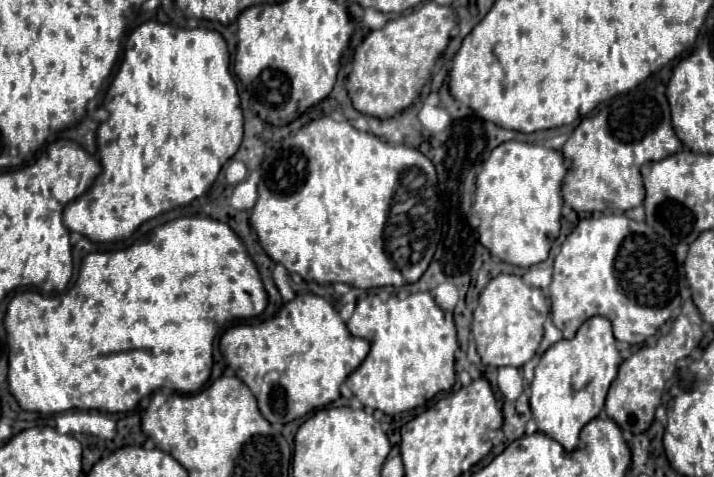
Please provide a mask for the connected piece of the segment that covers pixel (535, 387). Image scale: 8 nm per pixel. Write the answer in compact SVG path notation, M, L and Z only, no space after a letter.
M605 317L587 319L573 339L551 345L535 367L535 379L531 383L531 413L539 431L561 443L565 451L575 451L581 429L603 409L621 361L611 321Z

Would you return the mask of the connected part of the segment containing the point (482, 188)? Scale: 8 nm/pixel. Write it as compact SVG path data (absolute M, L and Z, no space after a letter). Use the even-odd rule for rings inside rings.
M507 141L491 151L477 177L473 209L481 219L479 241L493 257L523 269L547 259L561 229L561 185L565 175L563 155L543 145Z

